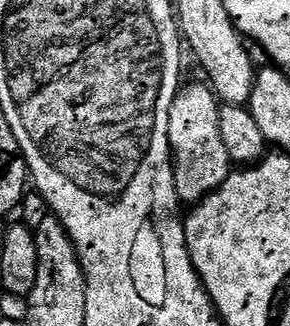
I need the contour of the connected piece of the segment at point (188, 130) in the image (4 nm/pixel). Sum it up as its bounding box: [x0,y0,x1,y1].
[169,82,231,205]

